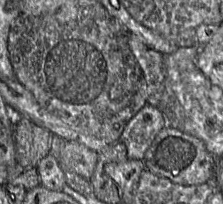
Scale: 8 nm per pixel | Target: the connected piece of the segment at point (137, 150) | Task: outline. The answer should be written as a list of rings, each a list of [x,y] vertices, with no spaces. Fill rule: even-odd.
[[[146,104],[125,126],[120,141],[127,148],[127,159],[143,160],[157,134],[167,126],[162,111]]]

